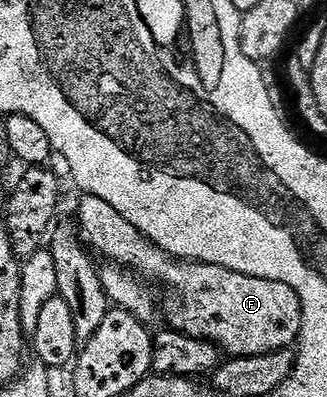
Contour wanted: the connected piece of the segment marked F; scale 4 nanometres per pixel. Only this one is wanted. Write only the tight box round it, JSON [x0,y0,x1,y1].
[77,194,303,358]

